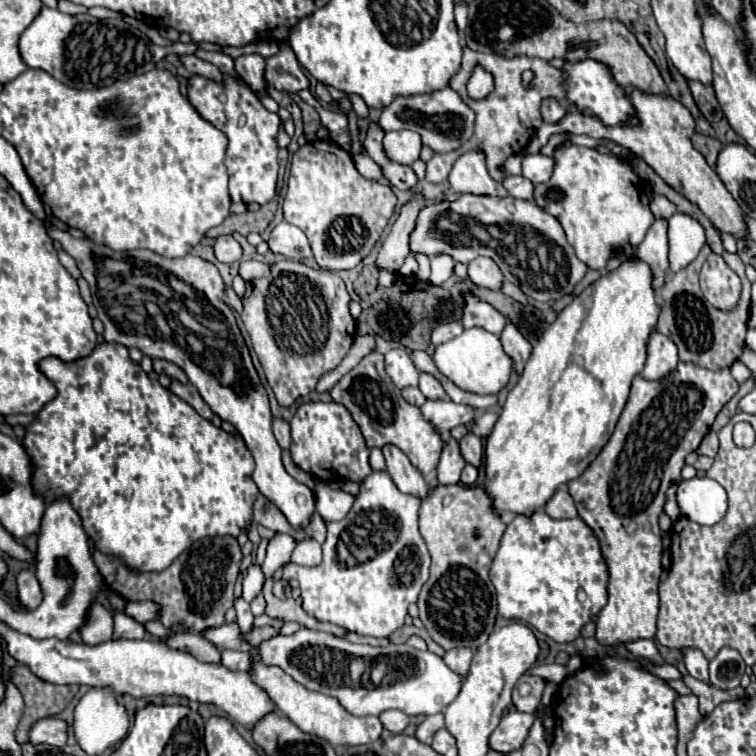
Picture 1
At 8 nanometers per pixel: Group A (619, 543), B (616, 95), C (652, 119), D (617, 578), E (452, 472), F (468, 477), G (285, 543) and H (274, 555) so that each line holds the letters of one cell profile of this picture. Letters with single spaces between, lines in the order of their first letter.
A D
B
C
E
F
G H

